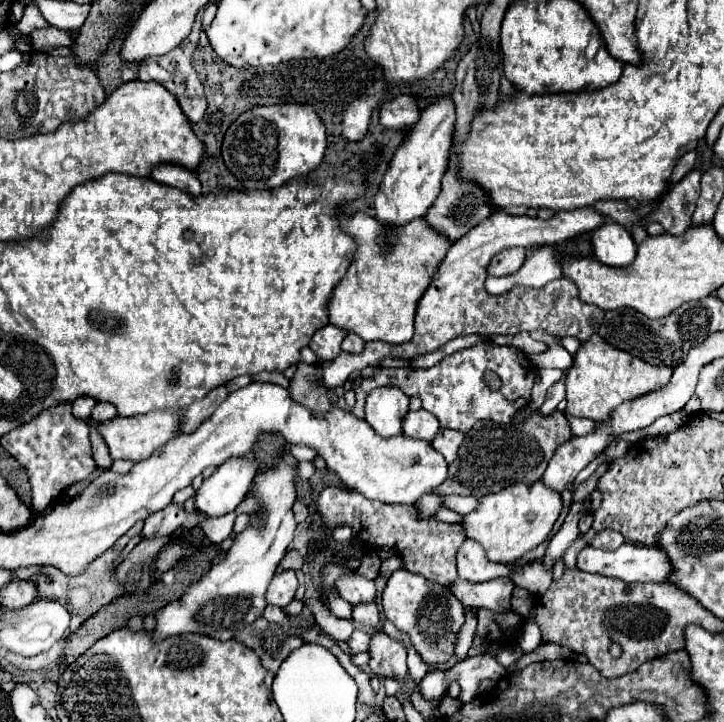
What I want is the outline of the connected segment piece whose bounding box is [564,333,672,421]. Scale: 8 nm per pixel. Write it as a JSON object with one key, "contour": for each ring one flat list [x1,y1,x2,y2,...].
{"contour":[[598,333,584,341,574,355,574,365,566,373,566,411,574,417,586,417,592,421,606,421,610,411,618,407,622,401,634,399,638,395,650,393,654,389,664,387,672,377,670,367,656,367,650,365,626,351,612,347,610,343,602,341]]}

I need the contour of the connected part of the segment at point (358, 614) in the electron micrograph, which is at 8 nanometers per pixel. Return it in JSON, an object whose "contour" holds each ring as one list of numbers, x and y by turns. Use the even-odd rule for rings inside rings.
{"contour":[[376,603,370,605,354,605,352,607,352,619,358,623,358,627,364,627,364,631,376,631,382,627,380,623,380,611]]}

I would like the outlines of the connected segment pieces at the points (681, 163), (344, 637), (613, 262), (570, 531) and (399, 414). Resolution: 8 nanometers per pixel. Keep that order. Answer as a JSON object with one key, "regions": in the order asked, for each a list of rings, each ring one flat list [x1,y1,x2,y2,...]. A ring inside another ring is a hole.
{"regions":[[[690,151,686,155,682,155,674,167,674,173,672,173,672,185,676,185,678,181,682,181,682,177,686,173,690,173,694,169,694,163,696,163,696,157,698,157,698,151]],[[306,599,305,605,313,613,316,623,330,636,338,641,347,641,354,631,351,620,336,618,328,613,318,599]],[[606,221,592,231,592,249,594,255,610,267,628,267,636,257,636,243,630,231,614,221]],[[574,501,568,515,566,515,566,519,564,519,562,529,552,537,552,541,548,545,548,551,546,551,546,557,544,557,544,565,548,569,552,569,556,559,562,559,562,553,566,551,566,547,578,537,578,533,580,533,578,531,578,521,584,513,586,513,586,505]],[[378,387,366,397,364,419,382,437,402,433,402,417,408,413,408,397,398,387]]]}

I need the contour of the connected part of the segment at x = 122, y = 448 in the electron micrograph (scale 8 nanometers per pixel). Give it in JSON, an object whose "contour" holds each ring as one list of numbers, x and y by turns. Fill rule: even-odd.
{"contour":[[150,411,146,415,136,417,114,417,110,421,104,421,98,425,98,433,106,441,110,449,112,459,130,459,130,461,142,461,154,453,154,449,166,445,172,437,178,433,180,417,184,411]]}

